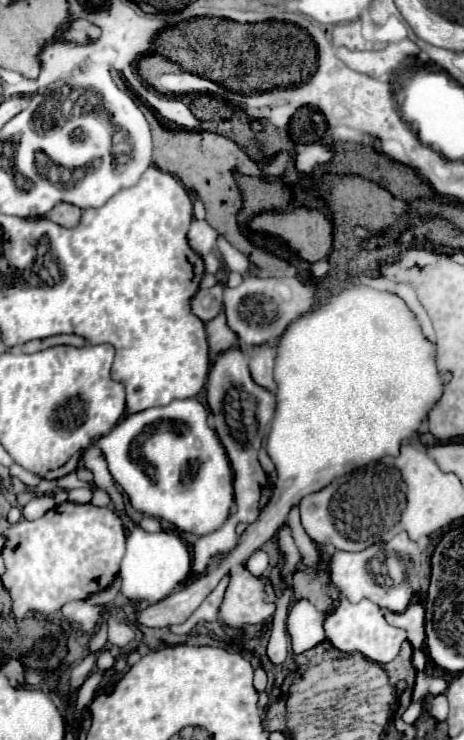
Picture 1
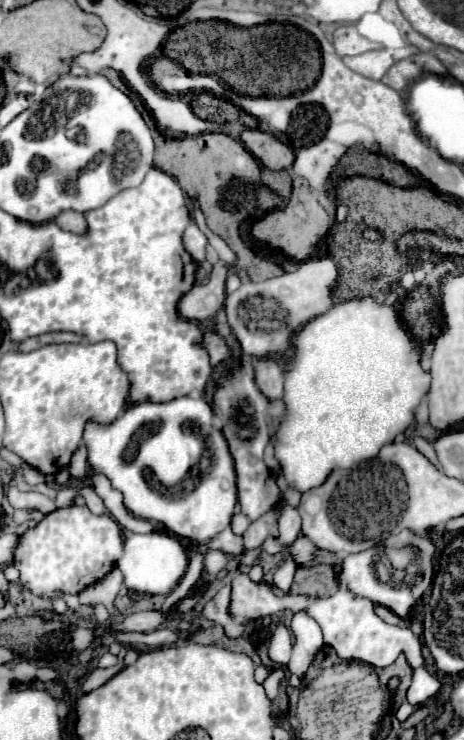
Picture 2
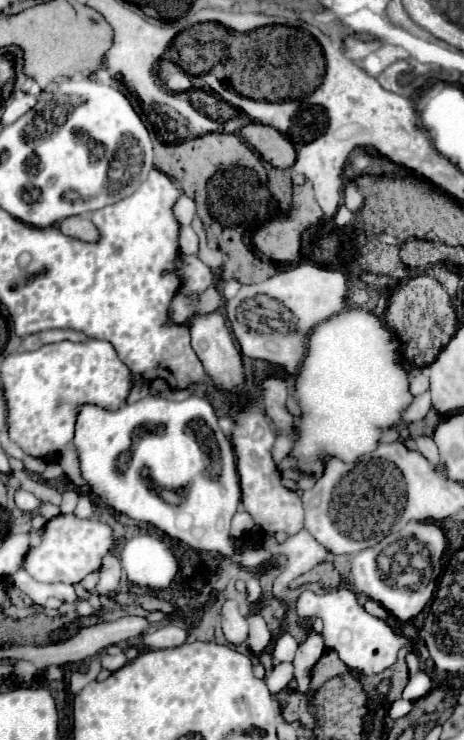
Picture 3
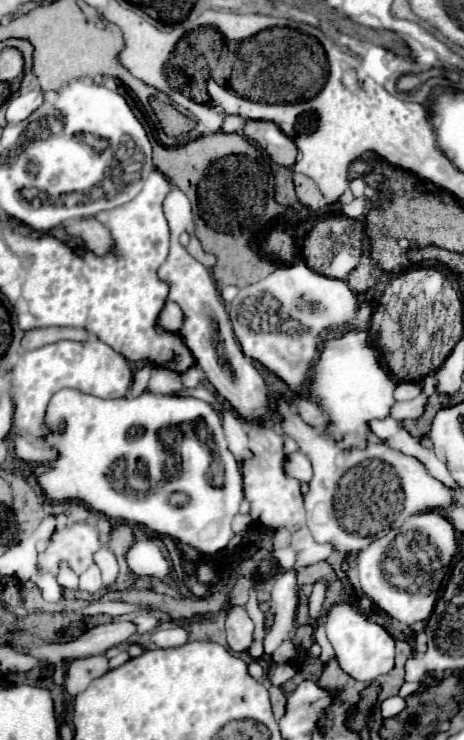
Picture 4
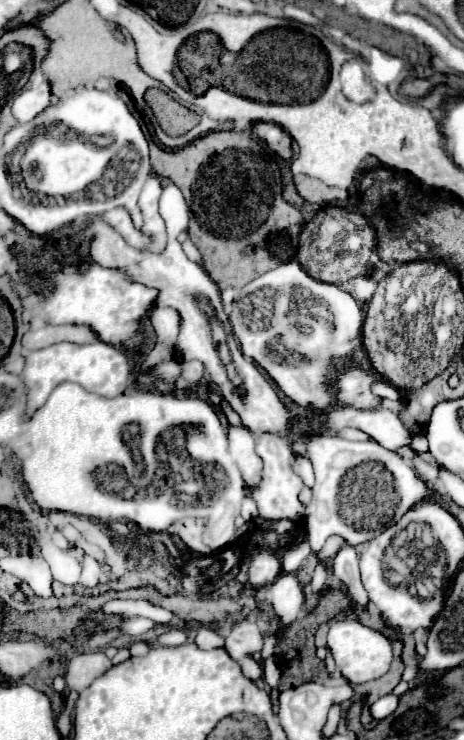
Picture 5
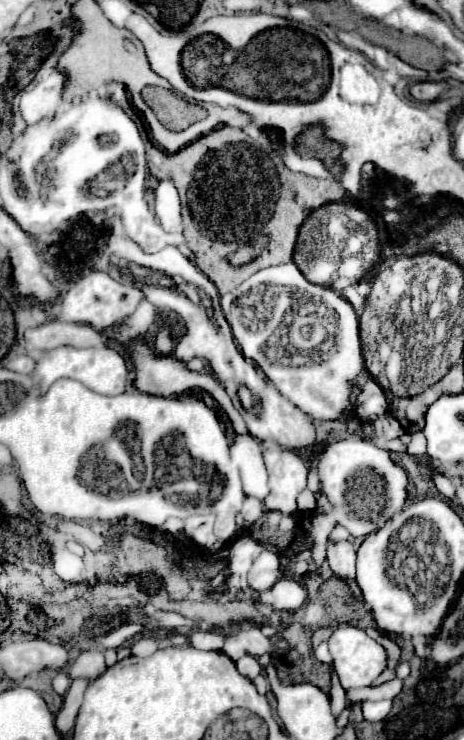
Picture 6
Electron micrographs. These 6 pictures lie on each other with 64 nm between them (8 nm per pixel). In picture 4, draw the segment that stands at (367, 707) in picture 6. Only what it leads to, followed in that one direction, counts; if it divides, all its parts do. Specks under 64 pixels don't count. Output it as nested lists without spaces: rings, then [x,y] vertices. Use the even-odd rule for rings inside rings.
[[[394,696],[394,698],[388,698],[388,700],[382,702],[380,714],[382,714],[384,718],[392,718],[392,716],[398,716],[404,708],[406,708],[406,700],[400,698],[400,696]]]

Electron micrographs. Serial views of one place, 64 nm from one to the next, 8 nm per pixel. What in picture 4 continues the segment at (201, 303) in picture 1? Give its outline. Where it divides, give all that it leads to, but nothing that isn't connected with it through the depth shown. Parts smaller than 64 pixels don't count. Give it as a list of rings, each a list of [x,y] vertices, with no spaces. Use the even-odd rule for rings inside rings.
[[[166,302],[164,310],[162,310],[162,318],[158,318],[158,324],[162,326],[162,330],[170,330],[170,332],[178,332],[184,324],[184,312],[176,302]]]

